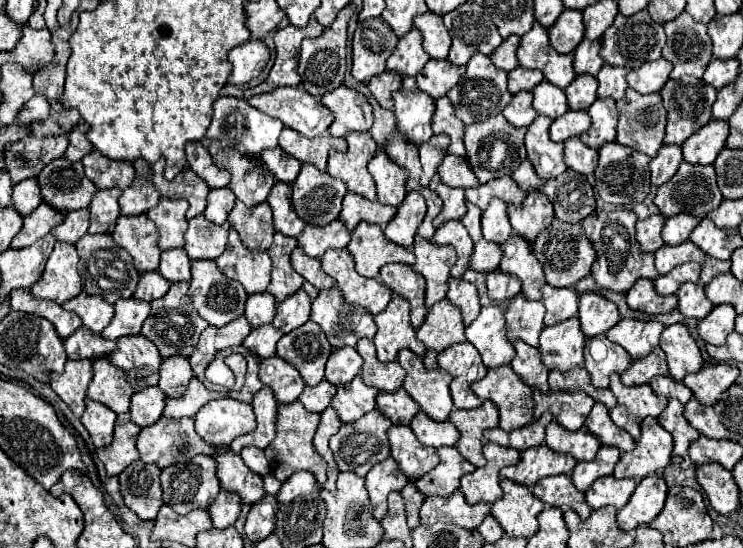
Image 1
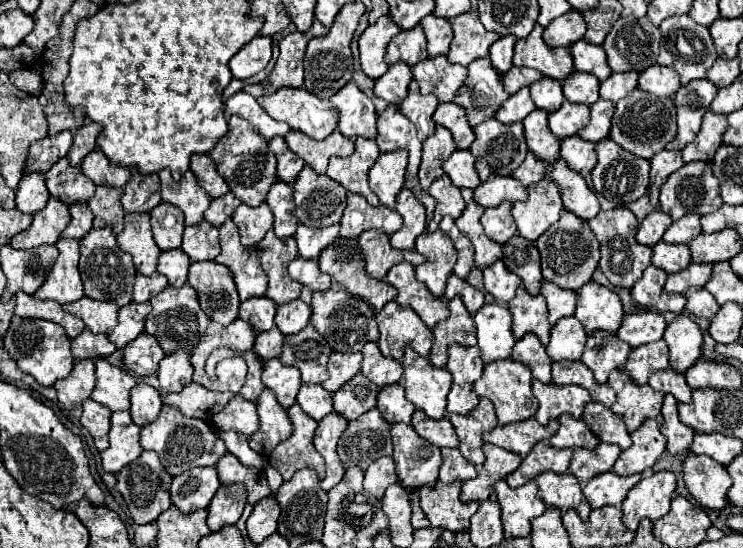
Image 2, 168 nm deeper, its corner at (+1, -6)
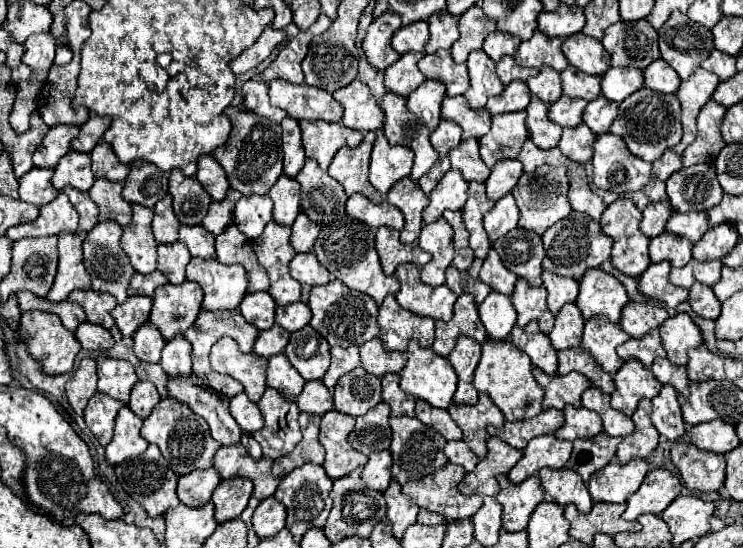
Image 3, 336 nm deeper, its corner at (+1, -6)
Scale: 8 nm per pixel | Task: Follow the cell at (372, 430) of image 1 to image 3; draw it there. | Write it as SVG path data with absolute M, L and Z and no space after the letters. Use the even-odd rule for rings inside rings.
M378 403L366 415L356 417L356 427L352 429L348 443L356 447L362 455L370 455L374 451L390 449L392 431L388 425L390 407L386 403Z

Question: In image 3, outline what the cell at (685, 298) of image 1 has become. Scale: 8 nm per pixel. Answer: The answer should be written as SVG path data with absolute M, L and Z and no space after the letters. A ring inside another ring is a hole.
M694 283L694 287L690 289L690 307L698 317L704 319L716 319L720 315L720 301L716 299L716 295L712 293L712 289L708 285L702 283Z

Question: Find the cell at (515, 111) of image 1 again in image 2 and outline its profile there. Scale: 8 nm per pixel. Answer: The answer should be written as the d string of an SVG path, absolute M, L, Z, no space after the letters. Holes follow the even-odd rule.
M522 87L520 91L510 95L500 105L500 109L494 113L494 117L498 121L502 121L502 123L516 123L516 121L524 121L524 117L534 109L536 109L536 105L534 105L534 101L530 97L528 87Z

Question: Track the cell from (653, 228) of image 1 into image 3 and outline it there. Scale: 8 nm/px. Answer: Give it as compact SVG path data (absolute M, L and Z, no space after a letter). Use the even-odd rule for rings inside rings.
M662 201L662 203L650 203L644 211L642 211L642 223L640 223L640 229L646 237L654 239L658 237L664 227L666 227L666 221L670 219L670 209L668 209L668 201Z

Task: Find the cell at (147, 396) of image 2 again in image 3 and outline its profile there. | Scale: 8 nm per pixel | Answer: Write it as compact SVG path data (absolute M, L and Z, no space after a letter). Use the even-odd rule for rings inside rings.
M138 381L132 387L128 407L132 409L134 415L138 415L140 419L146 419L152 413L152 409L156 407L158 401L160 401L160 395L158 395L156 387L150 381Z

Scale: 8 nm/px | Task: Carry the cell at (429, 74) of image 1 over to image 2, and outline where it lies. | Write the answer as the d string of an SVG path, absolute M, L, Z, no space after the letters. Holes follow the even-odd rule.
M444 55L428 57L418 63L414 69L414 79L420 85L422 93L434 93L438 101L454 101L458 87L468 77L468 69L462 65L452 65Z

